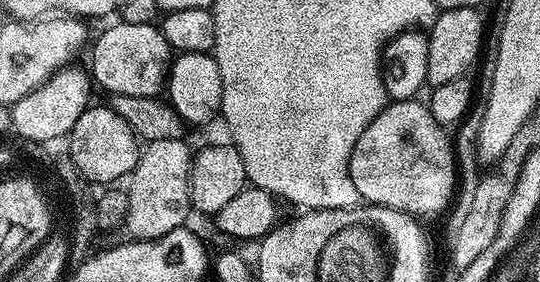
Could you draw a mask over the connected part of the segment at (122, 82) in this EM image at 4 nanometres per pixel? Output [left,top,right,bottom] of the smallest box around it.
[90,22,173,98]

